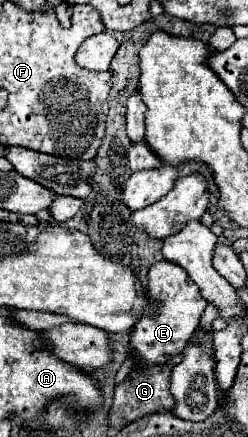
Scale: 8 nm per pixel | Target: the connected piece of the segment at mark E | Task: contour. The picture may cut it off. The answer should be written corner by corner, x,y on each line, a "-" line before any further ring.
167,259
157,261
149,269
149,293
153,293
149,297
159,305
153,313
145,313
145,317
133,327
131,351
143,361
143,365
163,365
169,355
179,355
183,351
199,325
207,301
201,297
197,285
189,281
187,271

